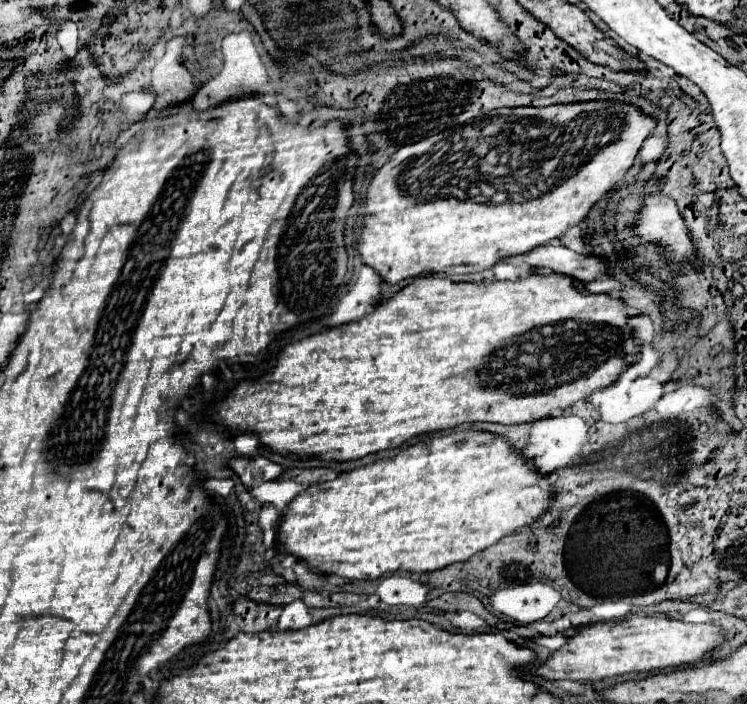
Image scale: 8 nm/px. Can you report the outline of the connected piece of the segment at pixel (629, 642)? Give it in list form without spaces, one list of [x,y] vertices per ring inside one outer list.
[[[634,615],[614,623],[586,623],[574,637],[554,651],[534,675],[542,679],[570,681],[600,681],[624,673],[640,673],[652,669],[674,669],[700,663],[708,651],[724,641],[724,633],[714,623],[684,623],[670,621],[664,615]]]

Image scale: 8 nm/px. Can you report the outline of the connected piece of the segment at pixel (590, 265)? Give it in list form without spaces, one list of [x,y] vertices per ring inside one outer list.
[[[562,245],[534,247],[534,251],[528,251],[526,255],[516,255],[514,259],[502,259],[502,263],[528,265],[530,269],[550,269],[554,273],[568,275],[582,283],[588,283],[588,281],[608,275],[604,259],[578,255]]]

